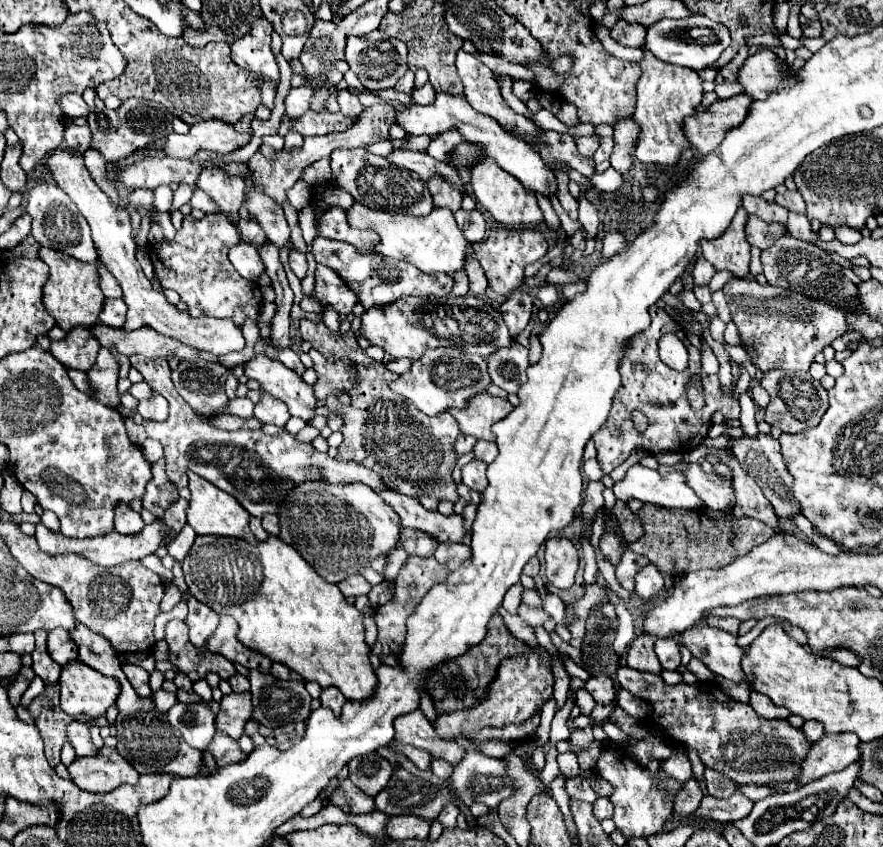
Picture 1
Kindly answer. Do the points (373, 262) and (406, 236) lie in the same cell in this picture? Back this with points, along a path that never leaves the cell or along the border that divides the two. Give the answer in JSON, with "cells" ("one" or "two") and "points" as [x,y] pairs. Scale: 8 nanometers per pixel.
{"cells":"two","points":[[371,251],[385,257],[410,261],[416,268],[425,273],[441,272],[453,276]]}

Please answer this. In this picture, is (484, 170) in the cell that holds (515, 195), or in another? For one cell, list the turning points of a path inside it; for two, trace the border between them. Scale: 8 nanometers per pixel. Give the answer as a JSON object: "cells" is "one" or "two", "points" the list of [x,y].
{"cells":"one","points":[[499,185]]}

